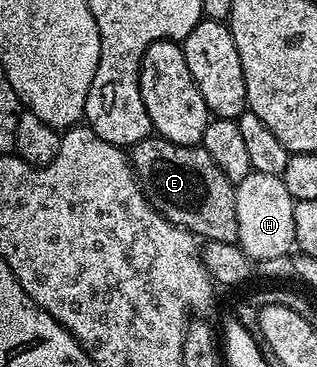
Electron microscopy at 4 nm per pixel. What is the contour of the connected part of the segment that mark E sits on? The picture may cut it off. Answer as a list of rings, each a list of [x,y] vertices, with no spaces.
[[[149,136],[131,147],[130,161],[133,170],[136,171],[137,180],[143,186],[145,194],[148,195],[148,201],[163,218],[170,220],[170,224],[181,226],[183,230],[189,230],[201,240],[233,243],[237,241],[239,230],[235,208],[236,187],[221,172],[218,164],[210,160],[210,152],[206,152],[203,145],[183,146],[159,136]]]

